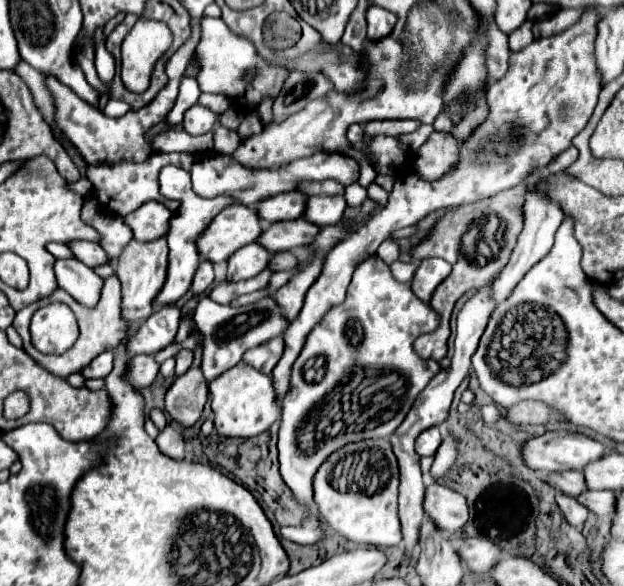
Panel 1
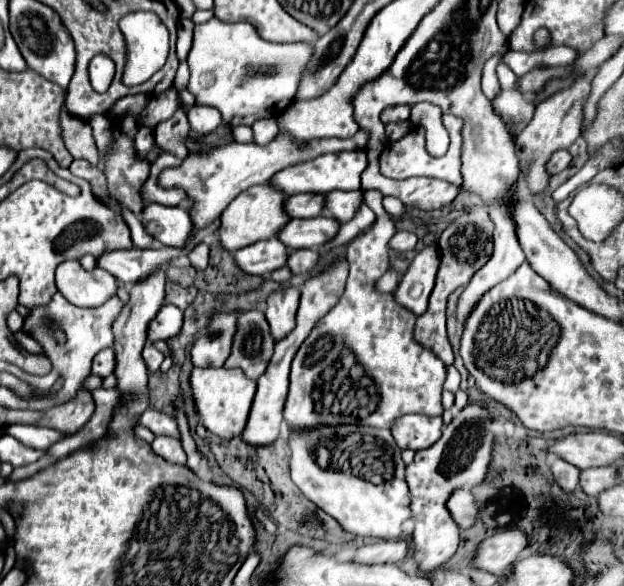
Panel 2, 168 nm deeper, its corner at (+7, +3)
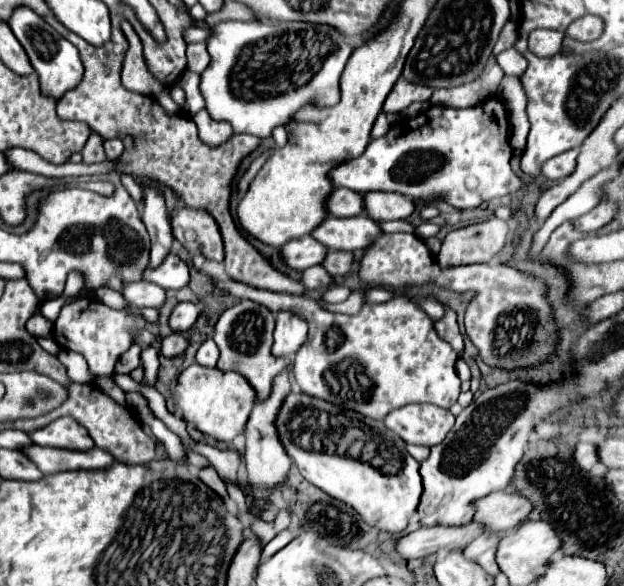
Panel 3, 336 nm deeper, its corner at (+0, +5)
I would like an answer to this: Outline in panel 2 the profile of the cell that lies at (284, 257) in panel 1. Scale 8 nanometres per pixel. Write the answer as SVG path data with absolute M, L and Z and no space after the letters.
M297 249L297 251L291 251L291 259L287 261L287 265L295 275L299 275L299 273L309 273L311 269L315 269L319 259L321 259L319 251Z

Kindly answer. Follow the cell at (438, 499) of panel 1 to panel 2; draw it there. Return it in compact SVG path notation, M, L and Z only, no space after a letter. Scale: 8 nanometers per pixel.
M459 489L451 495L451 499L447 501L447 509L451 511L453 519L457 521L457 525L461 529L469 529L473 527L475 519L477 519L477 513L479 513L479 507L475 503L475 497L471 495L469 489Z

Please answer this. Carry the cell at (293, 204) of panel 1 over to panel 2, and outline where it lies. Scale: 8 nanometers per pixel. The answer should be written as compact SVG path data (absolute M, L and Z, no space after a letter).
M297 193L293 197L287 199L285 203L285 211L291 217L303 217L303 219L311 219L311 217L319 217L323 215L325 209L325 195L321 193Z

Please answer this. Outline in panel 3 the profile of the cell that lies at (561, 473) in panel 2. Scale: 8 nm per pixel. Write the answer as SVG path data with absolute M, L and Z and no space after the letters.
M578 443L574 449L574 461L580 469L590 469L596 463L596 447L592 443Z

